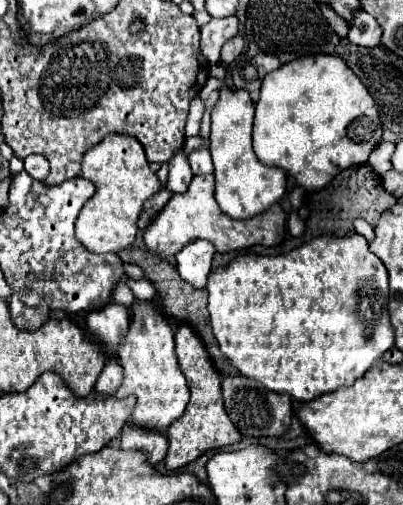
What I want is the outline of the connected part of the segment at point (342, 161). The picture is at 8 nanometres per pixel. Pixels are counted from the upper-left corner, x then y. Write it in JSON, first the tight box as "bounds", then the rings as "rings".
{"bounds":[252,56,382,190],"rings":[[[306,56],[292,60],[278,70],[266,74],[256,104],[256,118],[252,130],[254,154],[262,164],[282,168],[292,174],[304,190],[320,190],[328,186],[336,174],[350,166],[366,164],[370,152],[382,140],[382,122],[374,100],[370,98],[362,80],[346,66],[340,56]]]}

